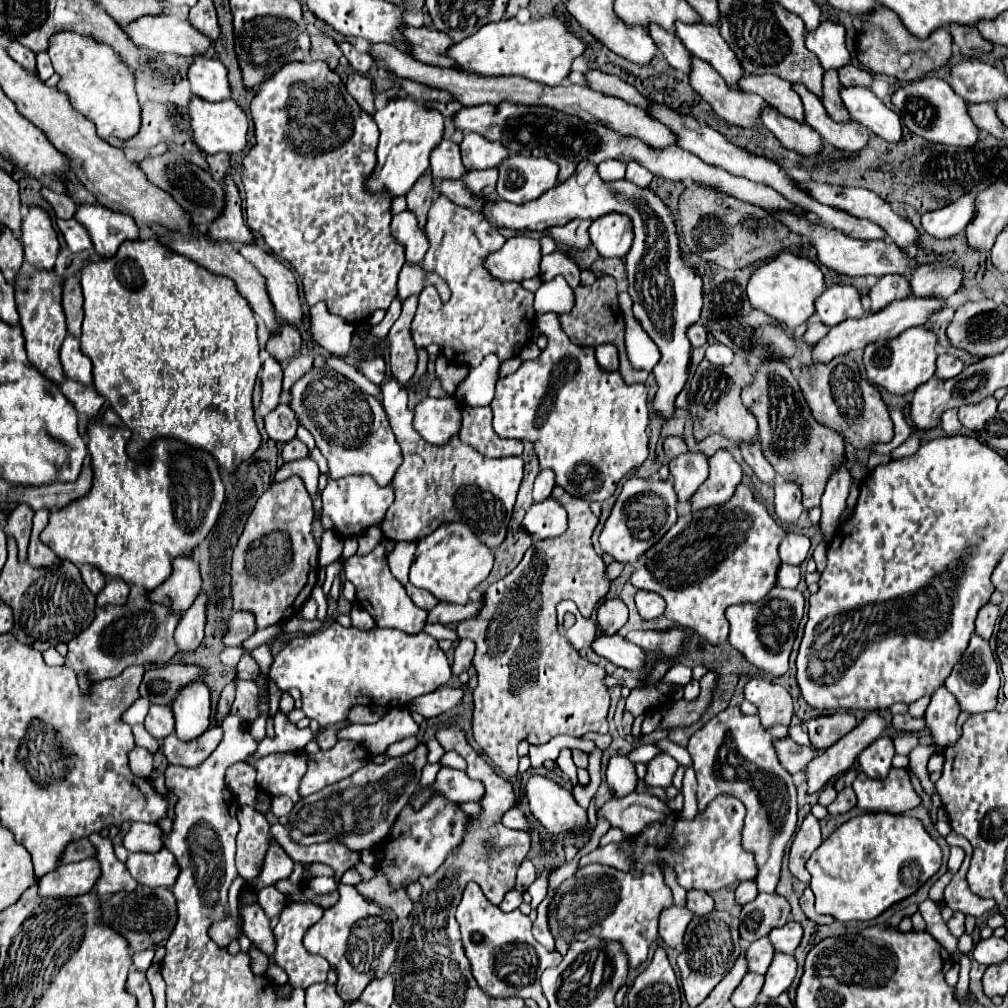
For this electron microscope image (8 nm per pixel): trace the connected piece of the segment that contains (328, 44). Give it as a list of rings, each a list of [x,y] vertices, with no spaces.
[[[314,34],[314,36],[310,36],[310,56],[312,56],[312,60],[326,62],[328,68],[334,70],[338,66],[342,50],[338,48],[338,44],[330,36]]]

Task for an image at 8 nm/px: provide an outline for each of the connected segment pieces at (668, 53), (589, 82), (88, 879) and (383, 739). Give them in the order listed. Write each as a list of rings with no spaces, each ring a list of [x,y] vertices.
[[[650,26],[650,36],[656,42],[658,50],[664,54],[664,58],[668,60],[668,64],[684,74],[690,74],[692,64],[690,64],[690,54],[688,50],[682,46],[680,38],[676,34],[666,34],[666,30],[662,30],[660,26]]]
[[[588,70],[584,76],[586,76],[586,86],[590,90],[602,92],[606,96],[616,96],[616,98],[622,98],[642,110],[650,110],[650,100],[646,100],[632,84],[620,80],[618,76],[606,74],[602,70]]]
[[[94,858],[62,864],[56,870],[40,878],[38,896],[40,898],[74,898],[92,890],[98,880],[100,866]]]
[[[392,708],[376,724],[350,724],[350,726],[340,728],[336,738],[354,740],[376,756],[376,754],[382,754],[390,744],[416,736],[416,734],[418,734],[418,724],[410,716],[410,710]]]

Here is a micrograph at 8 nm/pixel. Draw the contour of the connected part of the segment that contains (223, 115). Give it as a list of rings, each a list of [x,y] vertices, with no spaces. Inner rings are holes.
[[[192,98],[188,106],[190,118],[192,118],[192,130],[194,130],[194,142],[206,152],[206,154],[238,154],[246,148],[246,134],[248,134],[248,118],[244,110],[234,102],[206,102],[202,98]]]

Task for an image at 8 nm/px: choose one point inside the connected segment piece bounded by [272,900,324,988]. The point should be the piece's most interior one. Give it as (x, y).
(296, 918)

